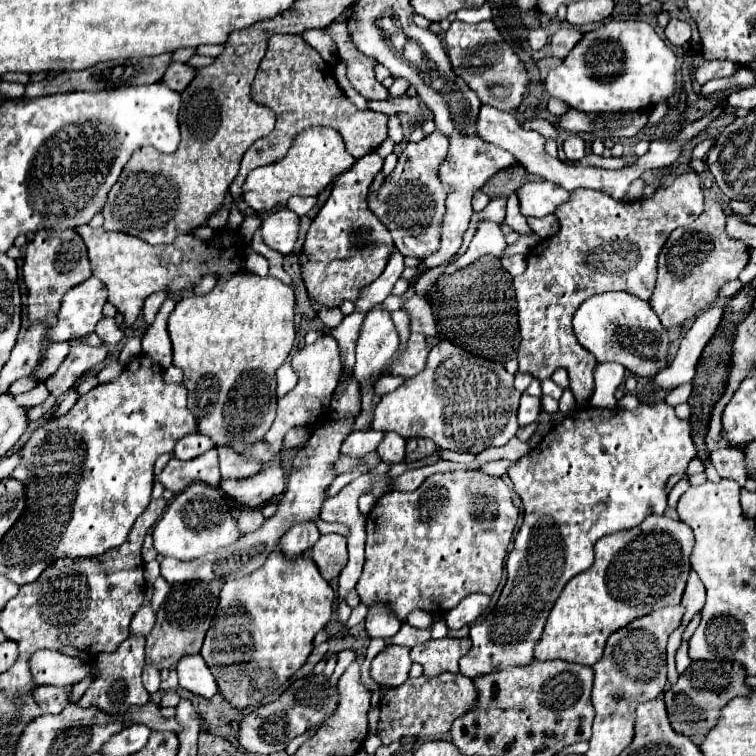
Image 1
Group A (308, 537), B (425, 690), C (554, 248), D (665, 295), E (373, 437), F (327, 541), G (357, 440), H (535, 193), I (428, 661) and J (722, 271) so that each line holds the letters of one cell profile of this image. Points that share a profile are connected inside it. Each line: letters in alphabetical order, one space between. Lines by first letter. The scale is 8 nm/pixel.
A
B
C
D J
E G
F
H
I

